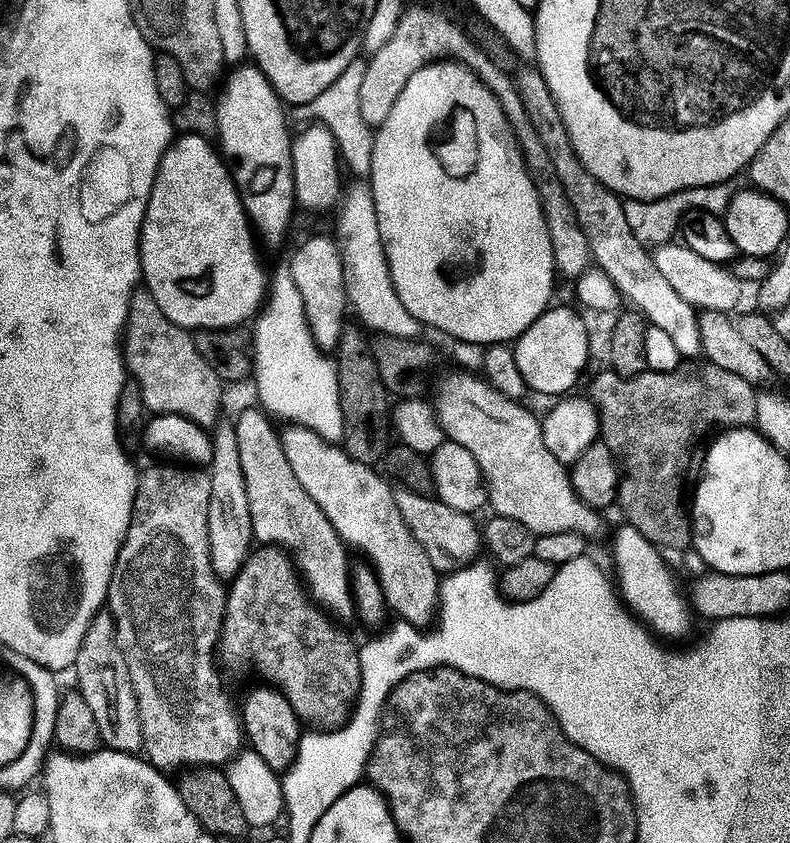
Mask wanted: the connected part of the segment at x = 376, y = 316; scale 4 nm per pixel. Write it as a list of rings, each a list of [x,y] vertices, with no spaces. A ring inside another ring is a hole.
[[[367,185],[354,186],[345,194],[336,214],[334,236],[343,262],[344,292],[348,295],[351,311],[356,311],[355,319],[365,329],[373,328],[372,332],[381,336],[419,337],[422,332],[420,320],[402,306],[402,298],[398,298],[388,273],[388,259],[378,231],[377,211]]]

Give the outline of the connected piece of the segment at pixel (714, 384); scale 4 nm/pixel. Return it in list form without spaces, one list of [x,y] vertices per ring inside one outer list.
[[[688,362],[669,372],[645,370],[629,377],[605,370],[593,378],[590,399],[598,407],[599,439],[610,449],[613,457],[624,456],[628,464],[636,464],[636,460],[672,460],[672,456],[664,456],[664,452],[684,452],[688,444],[699,445],[701,440],[697,438],[696,432],[707,437],[711,428],[727,430],[751,425],[755,418],[757,393],[753,384],[746,382],[746,378],[738,378],[738,374],[722,370],[722,366]]]

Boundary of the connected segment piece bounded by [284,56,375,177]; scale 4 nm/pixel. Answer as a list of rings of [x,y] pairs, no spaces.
[[[361,57],[353,59],[342,72],[317,98],[308,103],[290,104],[284,109],[284,116],[293,125],[303,125],[316,121],[329,129],[335,138],[337,151],[341,161],[358,176],[367,177],[372,170],[373,142],[375,133],[362,118],[359,109],[359,91],[362,88],[362,77],[367,61]]]

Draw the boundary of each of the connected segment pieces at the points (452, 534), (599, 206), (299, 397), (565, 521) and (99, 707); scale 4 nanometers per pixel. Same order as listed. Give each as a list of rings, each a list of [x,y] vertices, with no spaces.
[[[401,487],[395,493],[398,510],[407,524],[407,528],[415,536],[415,540],[426,550],[431,565],[437,573],[444,574],[451,571],[461,556],[472,556],[474,558],[482,546],[482,534],[478,524],[469,513],[454,510],[446,506],[435,496],[425,493],[412,492],[406,487]]]
[[[521,67],[514,76],[516,88],[519,90],[522,98],[522,106],[526,109],[526,116],[530,120],[530,124],[534,126],[535,133],[542,141],[542,146],[546,149],[546,154],[550,157],[550,162],[554,165],[555,176],[559,180],[559,184],[563,187],[563,192],[567,196],[567,200],[571,204],[571,208],[578,218],[580,227],[582,227],[584,237],[587,240],[588,251],[595,267],[601,268],[603,272],[614,282],[623,299],[628,299],[631,304],[644,318],[653,326],[656,326],[674,341],[676,350],[680,356],[685,359],[693,359],[701,355],[701,339],[698,338],[698,312],[692,304],[680,298],[673,289],[670,282],[666,280],[658,268],[654,266],[652,255],[647,247],[641,243],[636,235],[630,230],[630,224],[626,220],[623,199],[615,192],[602,183],[599,183],[585,167],[582,166],[581,160],[577,156],[577,152],[570,142],[569,132],[566,130],[565,123],[562,122],[560,111],[557,104],[553,102],[549,88],[545,84],[544,76],[541,75],[539,69]]]
[[[280,266],[276,277],[267,281],[266,299],[254,317],[250,335],[256,392],[263,411],[289,425],[308,427],[326,441],[343,441],[336,365],[329,357],[328,360],[324,357],[327,355],[314,342],[302,310],[298,286],[294,286],[294,278],[286,266]]]
[[[451,370],[440,381],[435,381],[434,392],[436,388],[436,400],[434,399],[434,409],[438,422],[442,426],[445,437],[447,439],[458,442],[458,446],[466,446],[466,450],[470,450],[471,456],[474,457],[474,462],[478,462],[478,470],[484,475],[484,487],[488,490],[487,507],[491,509],[497,516],[505,516],[506,518],[514,518],[514,522],[522,522],[522,526],[526,526],[537,537],[543,536],[560,536],[563,532],[581,532],[584,536],[592,536],[600,528],[600,520],[597,509],[589,508],[588,505],[582,503],[576,497],[576,491],[572,488],[570,483],[570,472],[565,465],[561,464],[559,460],[552,457],[550,452],[546,450],[546,444],[542,438],[542,430],[540,429],[540,420],[528,408],[523,408],[525,405],[519,400],[511,400],[506,398],[498,390],[494,390],[494,386],[490,386],[487,380],[481,378],[479,375],[473,374],[467,370]]]
[[[97,612],[96,617],[86,626],[86,634],[74,665],[75,672],[76,680],[80,683],[78,691],[90,706],[98,724],[101,745],[116,752],[139,753],[144,743],[140,711],[122,650],[116,641],[116,627],[111,612]]]

